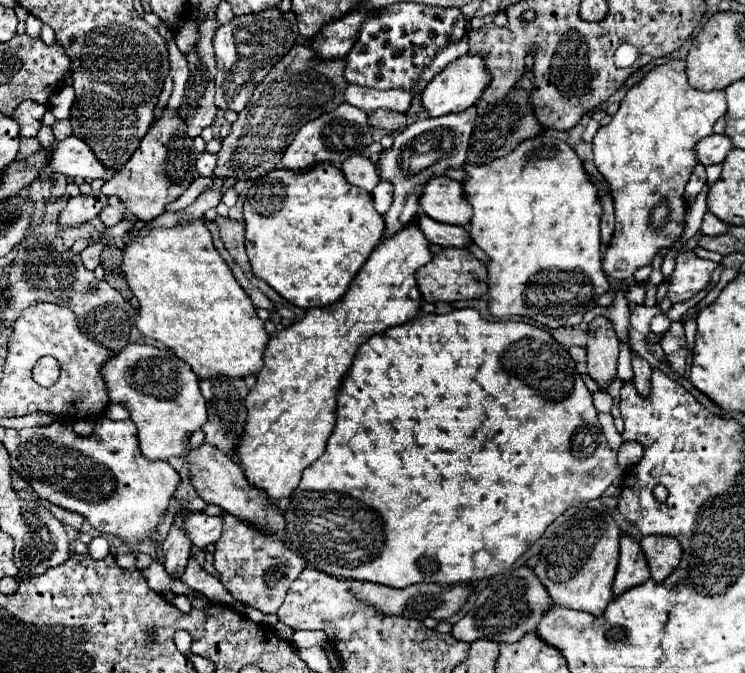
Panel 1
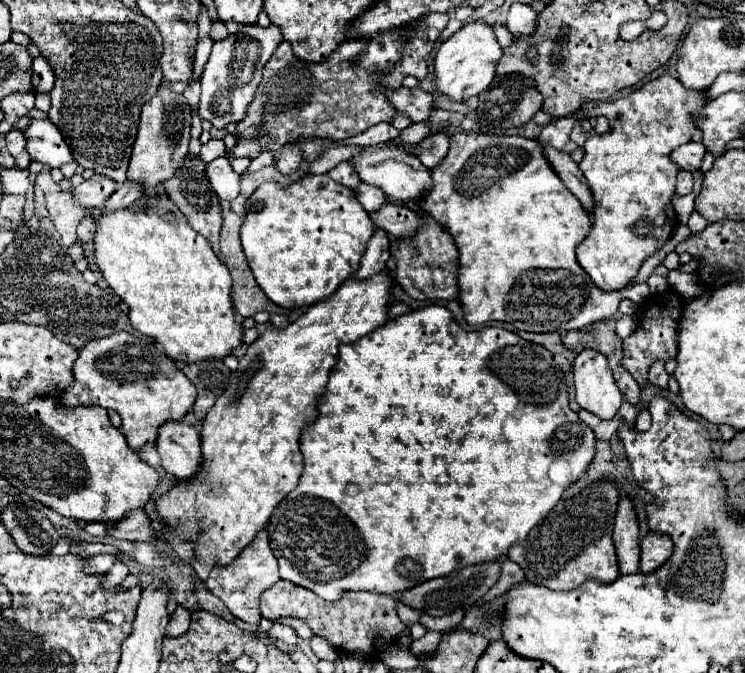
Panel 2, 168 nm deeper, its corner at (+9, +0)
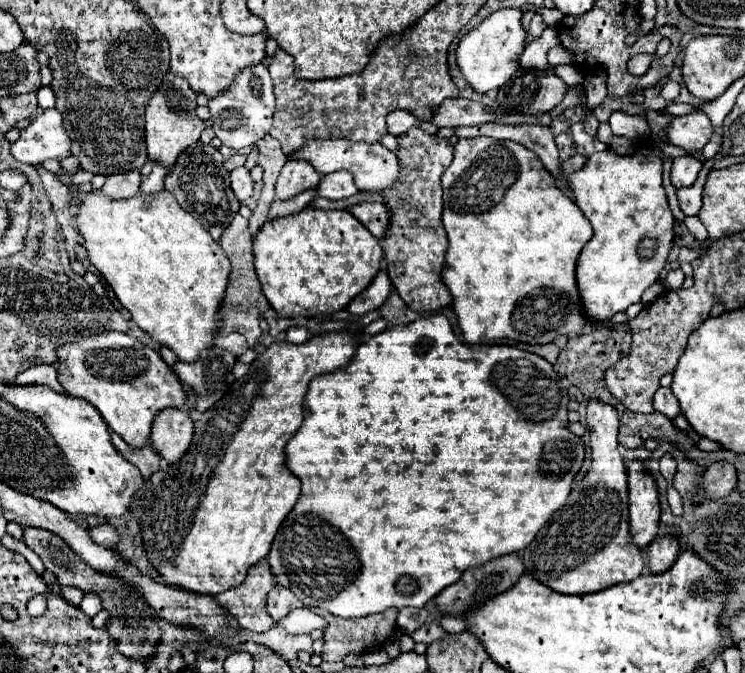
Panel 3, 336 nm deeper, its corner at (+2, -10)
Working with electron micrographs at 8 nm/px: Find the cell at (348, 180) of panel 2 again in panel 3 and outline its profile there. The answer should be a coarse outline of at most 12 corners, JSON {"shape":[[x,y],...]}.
{"shape":[[349,171],[329,173],[317,195],[331,201],[357,195]]}

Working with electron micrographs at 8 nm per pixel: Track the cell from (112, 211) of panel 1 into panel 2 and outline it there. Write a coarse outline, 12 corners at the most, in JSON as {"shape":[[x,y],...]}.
{"shape":[[124,181],[104,203],[104,213],[130,207],[144,189]]}

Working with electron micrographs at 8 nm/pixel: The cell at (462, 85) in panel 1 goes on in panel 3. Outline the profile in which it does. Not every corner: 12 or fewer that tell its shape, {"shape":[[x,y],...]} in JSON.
{"shape":[[505,7],[461,37],[457,65],[485,95],[519,69],[527,31]]}

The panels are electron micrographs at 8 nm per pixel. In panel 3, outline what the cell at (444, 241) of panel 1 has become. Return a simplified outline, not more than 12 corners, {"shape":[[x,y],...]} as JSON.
{"shape":[[363,201],[347,207],[377,239],[389,225],[385,205]]}

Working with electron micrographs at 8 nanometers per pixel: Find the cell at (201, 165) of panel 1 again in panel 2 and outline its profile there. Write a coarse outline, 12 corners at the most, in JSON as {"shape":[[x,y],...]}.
{"shape":[[226,157],[206,163],[206,177],[220,201],[234,201],[240,175]]}

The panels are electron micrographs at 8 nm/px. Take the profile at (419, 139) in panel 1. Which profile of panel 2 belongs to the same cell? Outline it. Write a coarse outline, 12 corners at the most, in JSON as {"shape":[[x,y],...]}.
{"shape":[[384,229],[366,245],[356,277],[380,273],[390,257],[390,235]]}

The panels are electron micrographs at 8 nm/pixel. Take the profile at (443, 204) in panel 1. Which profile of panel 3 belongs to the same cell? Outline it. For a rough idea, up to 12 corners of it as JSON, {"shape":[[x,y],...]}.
{"shape":[[315,139],[287,155],[321,175],[345,169],[359,191],[381,193],[399,177],[381,143]]}

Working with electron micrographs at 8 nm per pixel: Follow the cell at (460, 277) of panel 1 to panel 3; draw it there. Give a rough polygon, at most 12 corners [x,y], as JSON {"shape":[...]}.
{"shape":[[397,137],[401,179],[383,191],[387,275],[417,313],[451,303],[441,281],[447,139]]}

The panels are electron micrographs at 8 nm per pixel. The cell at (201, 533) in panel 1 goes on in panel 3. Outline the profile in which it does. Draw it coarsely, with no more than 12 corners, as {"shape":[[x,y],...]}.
{"shape":[[109,523],[91,527],[89,537],[103,547],[117,547],[115,527]]}

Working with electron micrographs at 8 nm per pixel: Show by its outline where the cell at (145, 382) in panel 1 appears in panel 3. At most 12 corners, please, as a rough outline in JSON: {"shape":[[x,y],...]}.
{"shape":[[103,331],[55,353],[65,393],[131,447],[185,391],[155,349]]}

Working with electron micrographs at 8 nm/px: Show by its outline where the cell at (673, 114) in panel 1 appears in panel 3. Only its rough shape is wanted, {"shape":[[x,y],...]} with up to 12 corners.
{"shape":[[599,151],[567,177],[595,231],[575,269],[591,323],[639,303],[675,219],[661,159]]}

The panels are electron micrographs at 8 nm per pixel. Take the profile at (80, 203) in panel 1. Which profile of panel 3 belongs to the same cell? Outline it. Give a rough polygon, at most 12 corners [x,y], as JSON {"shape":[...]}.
{"shape":[[125,171],[107,177],[103,193],[129,199],[139,193],[141,173]]}

